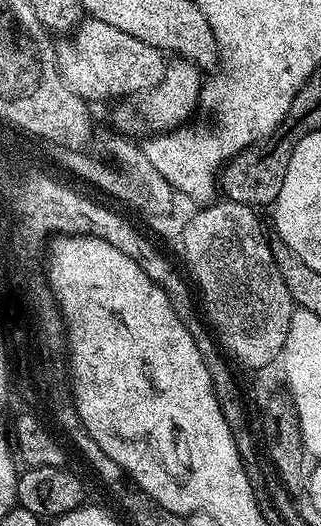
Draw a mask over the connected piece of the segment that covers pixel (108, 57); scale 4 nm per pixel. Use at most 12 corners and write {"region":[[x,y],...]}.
{"region":[[84,20],[55,45],[82,101],[138,95],[163,78],[164,54],[109,23]]}

